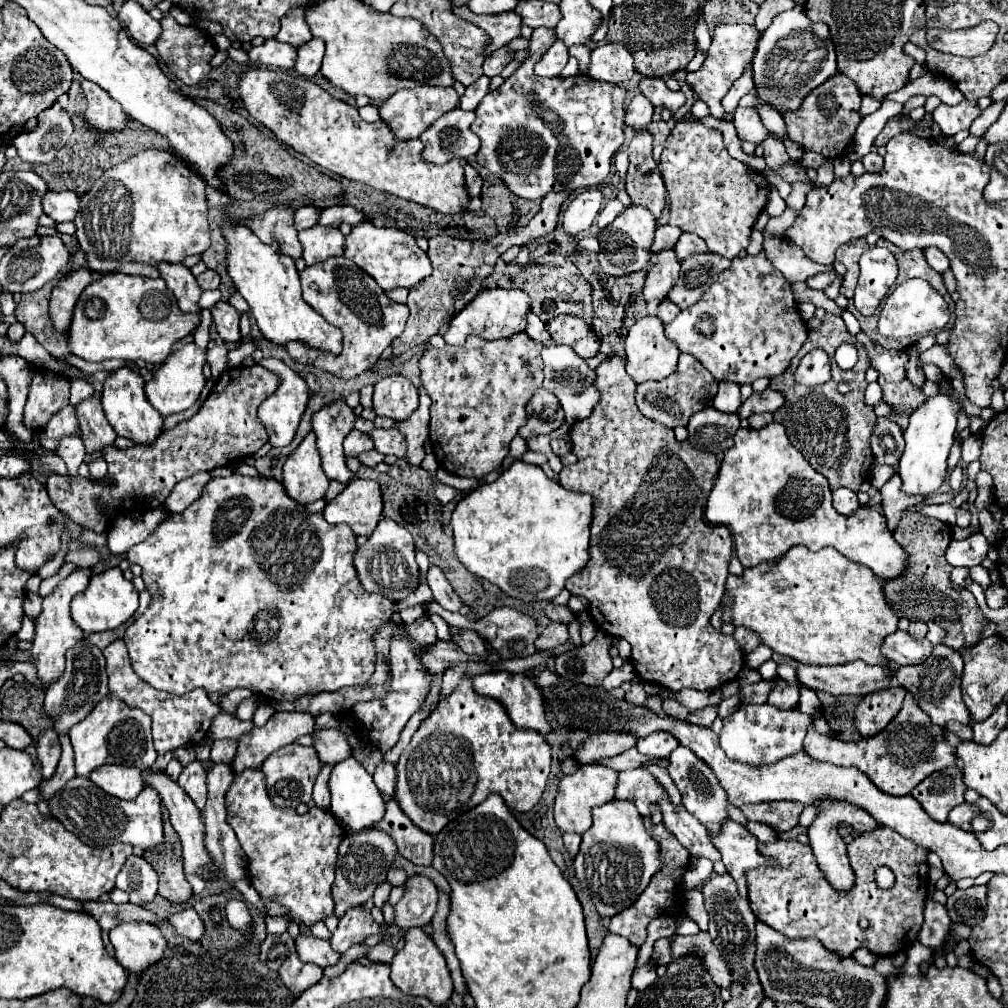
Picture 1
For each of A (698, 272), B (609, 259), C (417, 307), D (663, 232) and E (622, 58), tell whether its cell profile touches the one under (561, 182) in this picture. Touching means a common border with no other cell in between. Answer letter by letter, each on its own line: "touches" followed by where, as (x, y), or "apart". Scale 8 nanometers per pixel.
A: apart
B: apart
C: touches (556, 191)
D: apart
E: touches (601, 81)

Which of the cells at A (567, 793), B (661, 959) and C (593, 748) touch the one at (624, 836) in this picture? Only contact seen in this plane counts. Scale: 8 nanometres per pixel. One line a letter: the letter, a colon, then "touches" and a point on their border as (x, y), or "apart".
A: touches (591, 814)
B: apart
C: apart

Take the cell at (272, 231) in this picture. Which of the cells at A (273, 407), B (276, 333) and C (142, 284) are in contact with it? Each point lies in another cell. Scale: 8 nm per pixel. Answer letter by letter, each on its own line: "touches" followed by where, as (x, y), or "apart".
A: apart
B: touches (267, 243)
C: apart

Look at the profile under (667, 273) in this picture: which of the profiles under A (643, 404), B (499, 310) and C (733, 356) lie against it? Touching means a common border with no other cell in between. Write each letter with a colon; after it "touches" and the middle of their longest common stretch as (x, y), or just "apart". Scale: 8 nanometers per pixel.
A: apart
B: apart
C: apart

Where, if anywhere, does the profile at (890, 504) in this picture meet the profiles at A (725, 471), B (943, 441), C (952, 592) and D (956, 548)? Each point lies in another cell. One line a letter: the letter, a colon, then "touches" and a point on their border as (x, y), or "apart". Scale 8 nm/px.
A: touches (886, 524)
B: touches (913, 495)
C: touches (899, 521)
D: apart

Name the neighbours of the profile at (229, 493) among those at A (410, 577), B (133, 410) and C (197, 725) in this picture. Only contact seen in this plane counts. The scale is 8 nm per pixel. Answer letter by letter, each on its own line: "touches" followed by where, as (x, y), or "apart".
A: touches (363, 585)
B: apart
C: touches (152, 685)

